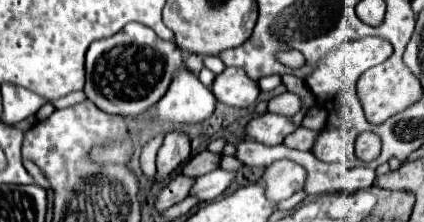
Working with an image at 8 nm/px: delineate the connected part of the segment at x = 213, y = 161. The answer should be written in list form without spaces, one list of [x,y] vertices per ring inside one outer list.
[[[205,149],[205,151],[201,151],[199,155],[195,155],[195,157],[185,165],[183,173],[189,175],[189,177],[201,177],[201,175],[205,175],[205,173],[217,169],[219,163],[221,163],[221,155],[211,153],[211,151]]]

